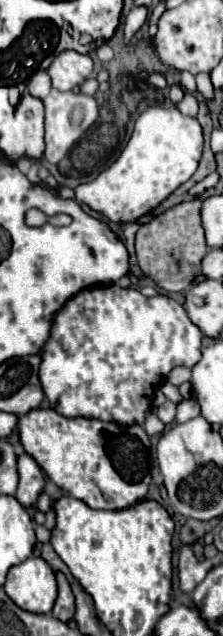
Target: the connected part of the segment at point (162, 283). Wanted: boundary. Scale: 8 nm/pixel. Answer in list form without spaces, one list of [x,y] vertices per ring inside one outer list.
[[[200,200],[182,202],[162,212],[146,224],[140,224],[136,232],[136,258],[142,272],[156,282],[158,288],[168,292],[182,292],[192,286],[192,280],[200,276],[200,262],[206,256],[206,240],[200,224]]]

